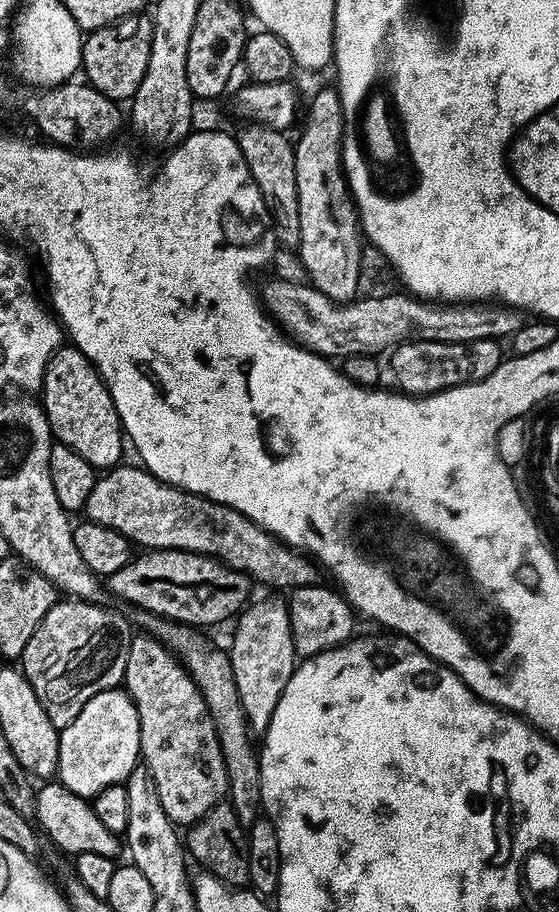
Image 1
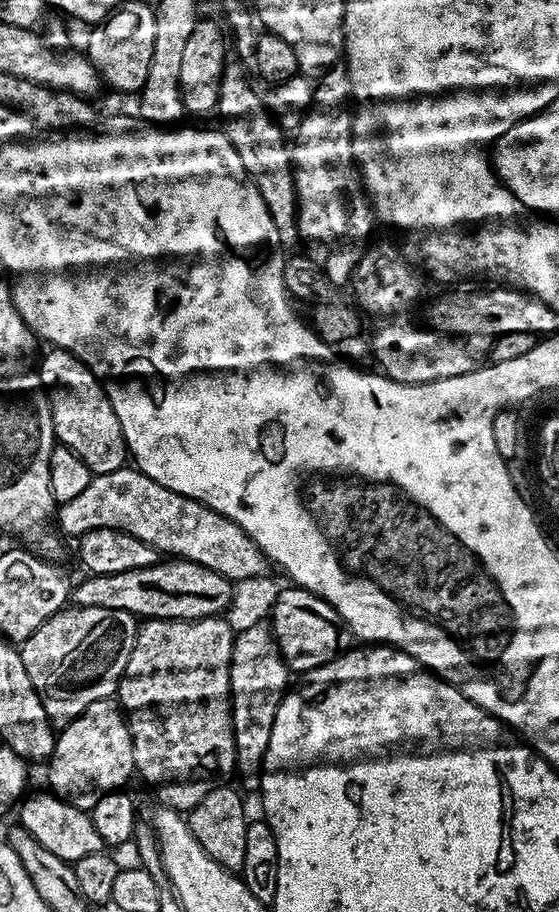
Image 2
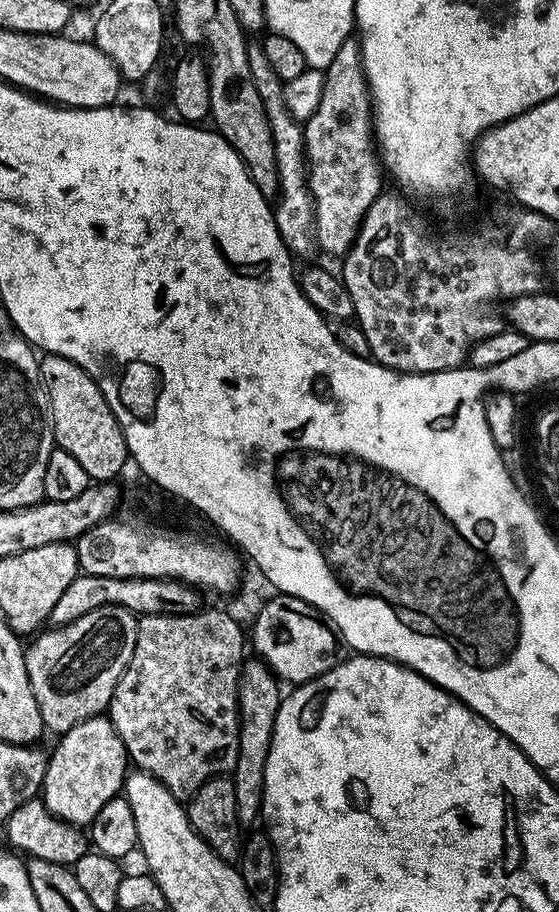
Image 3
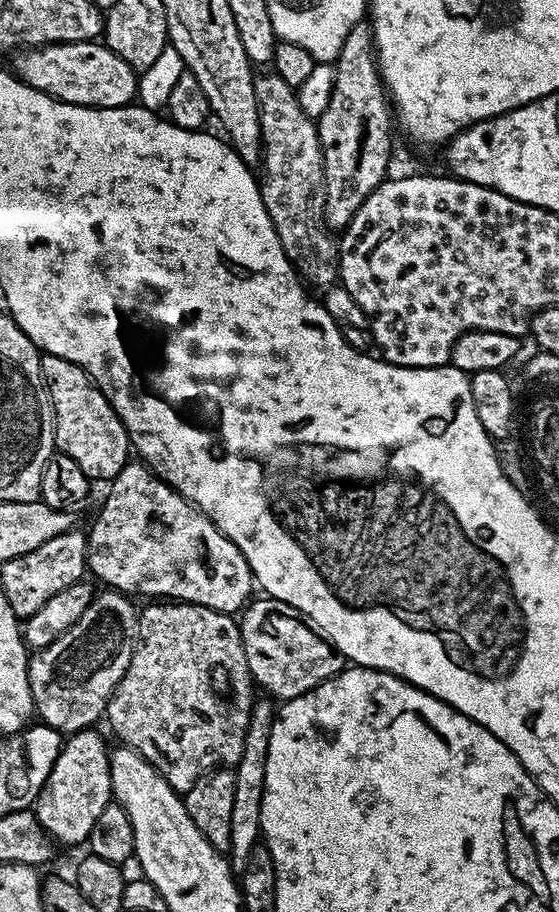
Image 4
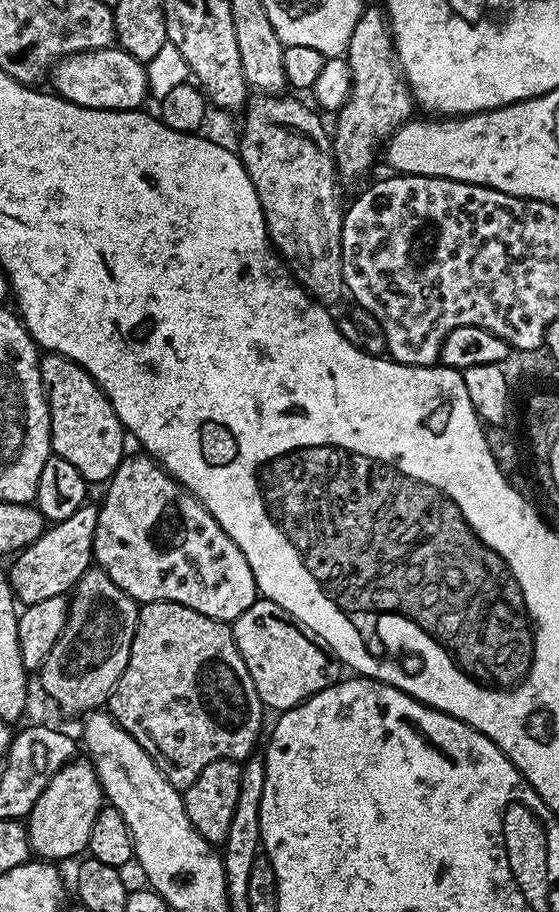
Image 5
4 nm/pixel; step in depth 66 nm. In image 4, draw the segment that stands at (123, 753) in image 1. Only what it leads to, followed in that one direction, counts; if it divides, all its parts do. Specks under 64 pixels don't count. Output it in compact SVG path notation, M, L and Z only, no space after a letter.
M96 730L73 732L61 743L58 758L34 805L38 822L57 845L83 845L90 830L94 830L94 822L98 822L98 814L113 803L111 761L109 745L104 745Z

